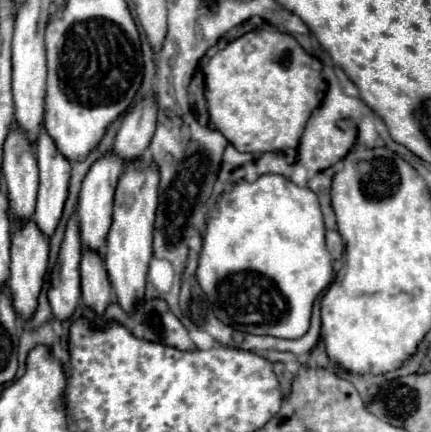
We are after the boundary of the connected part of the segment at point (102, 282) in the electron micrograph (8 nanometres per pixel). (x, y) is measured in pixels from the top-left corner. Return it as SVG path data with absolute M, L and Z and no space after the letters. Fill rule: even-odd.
M84 250L82 262L80 262L80 274L82 274L84 306L94 310L98 316L102 316L106 306L110 304L110 294L112 294L112 286L106 274L102 256L92 254L92 250Z

